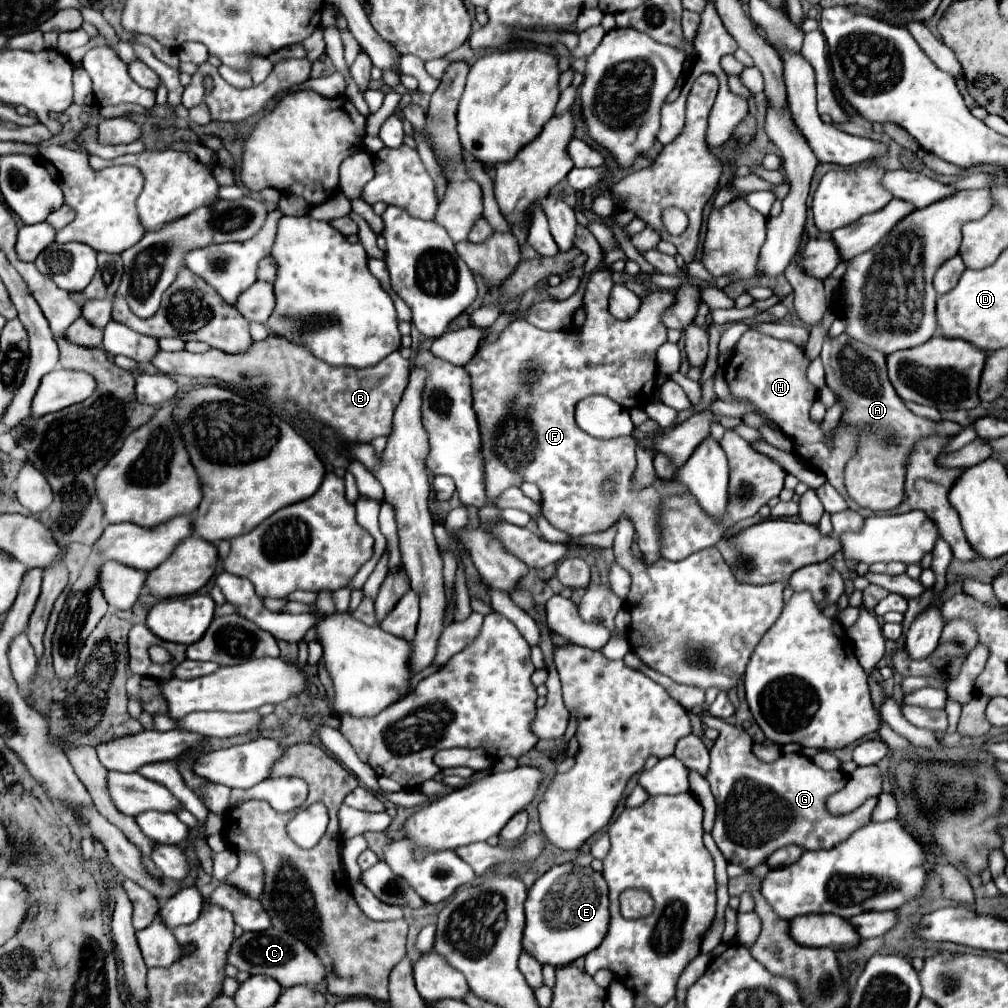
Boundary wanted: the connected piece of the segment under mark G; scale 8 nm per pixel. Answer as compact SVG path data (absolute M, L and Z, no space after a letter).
M702 716L702 722L720 733L710 750L712 762L706 780L718 806L712 838L728 862L750 870L764 864L778 848L790 844L804 846L806 850L830 850L870 822L878 798L868 798L860 808L844 816L828 814L826 820L826 796L838 792L848 782L848 774L842 770L824 772L810 758L796 752L780 754L780 758L770 764L762 762L752 752L752 738L744 728L730 726L713 716Z

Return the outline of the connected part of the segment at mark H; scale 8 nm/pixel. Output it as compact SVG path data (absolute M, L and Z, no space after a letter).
M748 330L738 340L734 356L730 358L730 362L726 366L724 378L726 378L730 392L736 398L752 400L752 404L758 410L768 414L768 418L772 418L780 426L780 430L794 440L794 446L796 446L794 450L804 462L808 462L814 468L824 466L824 468L816 468L816 470L820 470L828 478L828 482L842 494L842 498L846 500L850 510L866 514L854 500L850 500L850 496L846 494L846 488L844 488L844 464L850 460L850 456L856 450L856 432L852 428L846 428L840 424L834 434L836 446L832 450L826 448L820 424L814 424L808 416L808 412L814 404L814 396L816 396L814 386L806 380L808 364L810 362L806 360L804 352L790 340L778 340L772 336L764 336L756 330Z

